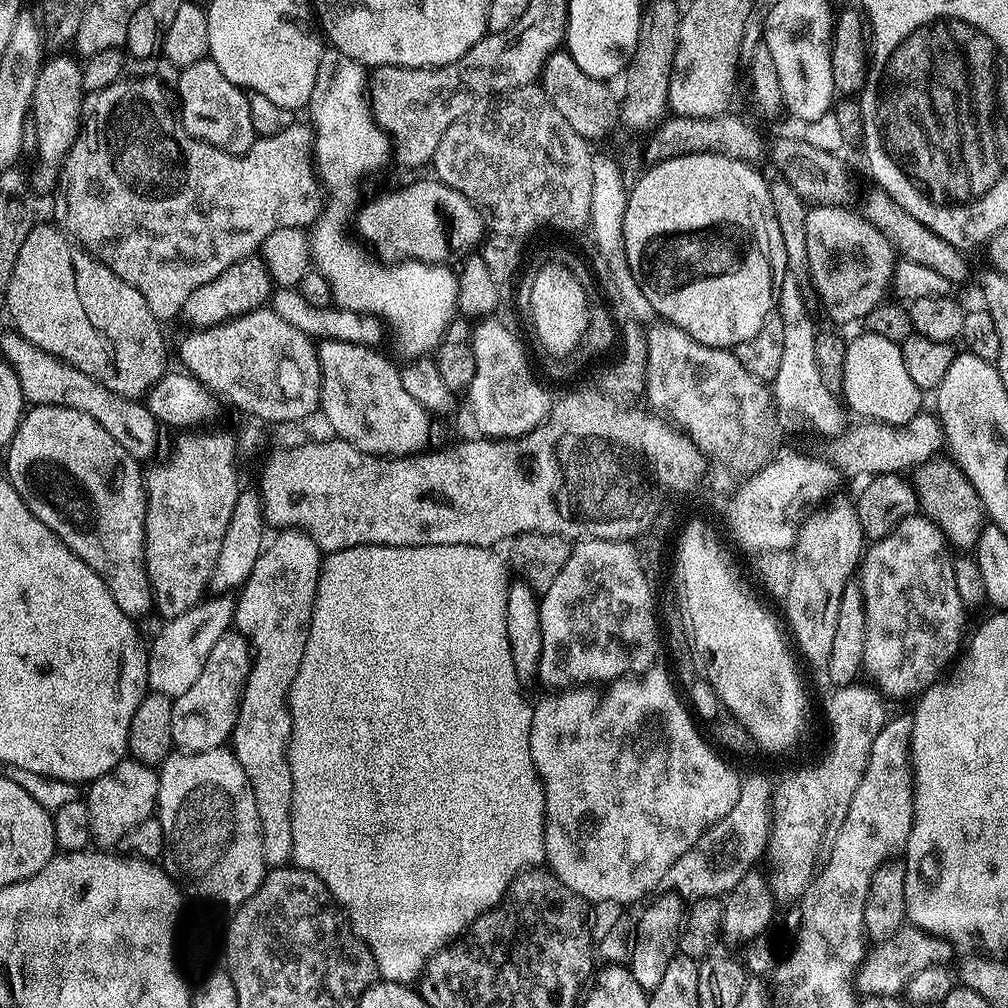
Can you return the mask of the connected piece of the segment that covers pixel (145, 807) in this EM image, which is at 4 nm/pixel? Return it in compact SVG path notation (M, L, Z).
M125 758L106 774L87 785L86 803L92 839L101 849L112 850L133 830L155 813L158 798L158 772L155 767Z

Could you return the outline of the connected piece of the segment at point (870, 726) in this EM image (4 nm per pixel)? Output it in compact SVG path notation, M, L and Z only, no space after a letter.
M863 683L847 684L844 688L836 688L833 691L833 696L828 700L828 724L832 727L832 745L829 746L828 753L813 768L804 768L797 776L790 777L781 790L779 787L775 793L766 860L772 863L770 883L772 894L777 901L799 901L804 891L816 879L817 873L832 850L832 843L836 841L837 834L842 830L842 822L846 822L846 812L850 810L854 790L858 790L858 782L862 782L862 774L866 774L874 738L878 738L878 734L885 726L885 697L881 696L875 687Z

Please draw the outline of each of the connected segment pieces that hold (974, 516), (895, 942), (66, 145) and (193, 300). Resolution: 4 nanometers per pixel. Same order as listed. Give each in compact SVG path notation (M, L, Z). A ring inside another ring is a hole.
M948 458L927 460L915 469L914 476L918 504L923 515L934 521L953 549L975 549L980 532L986 527L986 513L980 507L980 499L976 496L974 486L964 477L957 464Z
M905 926L897 930L894 935L887 937L876 949L865 955L854 976L858 981L858 988L865 997L895 996L899 997L904 987L911 985L917 976L928 968L939 968L950 964L954 945L950 940L941 936L932 936L929 932L915 926Z
M52 54L45 59L37 78L37 86L34 88L30 124L36 128L36 152L40 155L40 165L36 168L36 180L44 192L51 193L58 184L58 173L64 159L68 157L70 146L74 146L76 135L80 133L80 116L84 112L85 91L82 86L82 64L75 55Z
M259 255L247 256L246 259L230 266L230 270L222 270L222 274L214 278L214 282L206 282L206 286L198 286L198 290L194 290L190 298L186 298L182 316L192 323L193 329L213 328L242 314L265 307L273 291L274 285L270 274L264 268L263 260Z

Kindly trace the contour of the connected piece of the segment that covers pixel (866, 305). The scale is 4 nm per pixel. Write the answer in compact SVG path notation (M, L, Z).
M822 204L807 209L806 240L802 247L806 250L804 258L808 263L810 280L816 283L816 292L828 311L828 316L836 324L863 322L868 313L877 305L885 303L892 286L892 273L896 271L898 253L882 238L882 234L859 211L851 212L851 207L835 204Z

